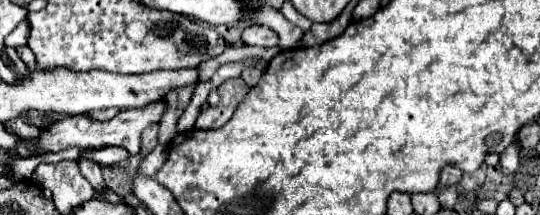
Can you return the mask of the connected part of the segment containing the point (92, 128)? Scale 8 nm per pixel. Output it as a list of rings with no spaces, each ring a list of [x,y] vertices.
[[[164,100],[160,102],[150,102],[144,108],[132,108],[132,110],[120,110],[112,120],[108,122],[98,122],[90,120],[88,116],[68,116],[48,130],[40,130],[40,140],[36,142],[22,142],[18,146],[20,156],[30,156],[32,152],[60,152],[70,146],[80,146],[80,148],[102,148],[102,146],[122,146],[126,148],[132,156],[140,154],[140,134],[150,126],[158,124],[166,112],[168,104]]]

